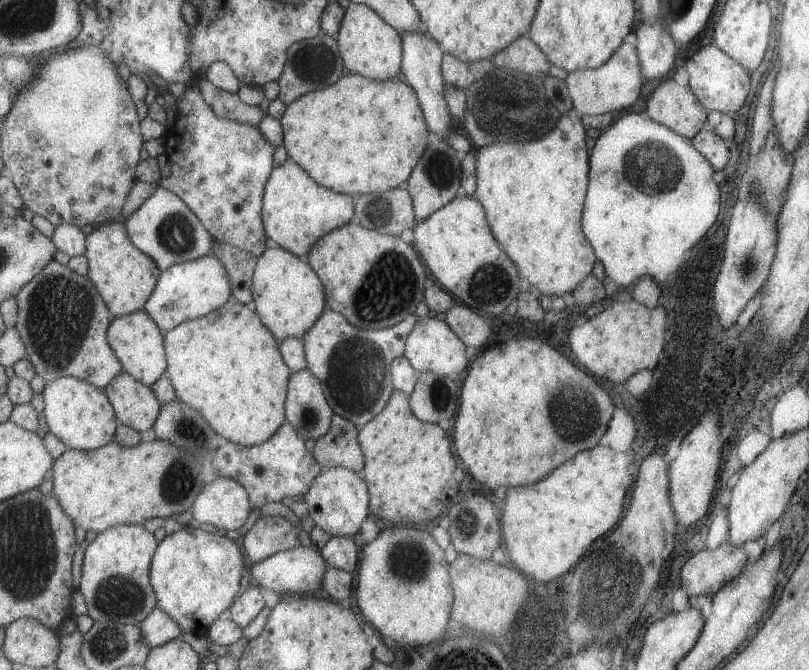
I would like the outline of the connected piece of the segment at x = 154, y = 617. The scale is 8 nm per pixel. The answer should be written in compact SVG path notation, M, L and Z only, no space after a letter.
M157 607L141 624L142 635L151 649L181 637L180 626L167 611Z

